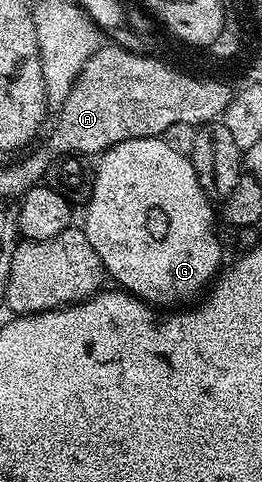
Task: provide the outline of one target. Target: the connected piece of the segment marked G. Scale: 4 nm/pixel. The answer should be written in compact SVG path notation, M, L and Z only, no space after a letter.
M161 137L127 139L100 154L93 170L91 195L83 212L85 234L91 239L91 247L95 247L95 255L99 255L106 274L112 280L114 277L118 281L114 282L124 292L132 293L154 307L181 307L196 302L223 268L214 202L203 191L193 162Z

